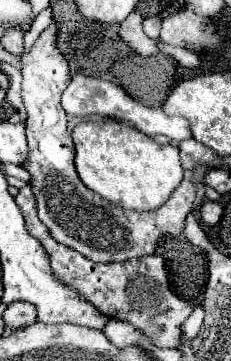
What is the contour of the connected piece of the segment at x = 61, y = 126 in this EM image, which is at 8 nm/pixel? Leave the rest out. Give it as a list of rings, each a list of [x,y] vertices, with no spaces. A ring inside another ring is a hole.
[[[52,22],[36,40],[30,54],[22,56],[22,98],[26,106],[26,136],[28,162],[22,164],[30,172],[30,186],[36,198],[38,218],[46,224],[52,238],[88,260],[94,262],[124,262],[154,254],[156,242],[163,235],[179,237],[184,221],[192,208],[195,184],[184,179],[170,198],[152,212],[134,212],[110,204],[88,190],[74,170],[74,144],[66,132],[66,114],[60,106],[60,96],[68,86],[68,62],[56,50],[56,24]],[[156,226],[158,230],[156,230]]]

